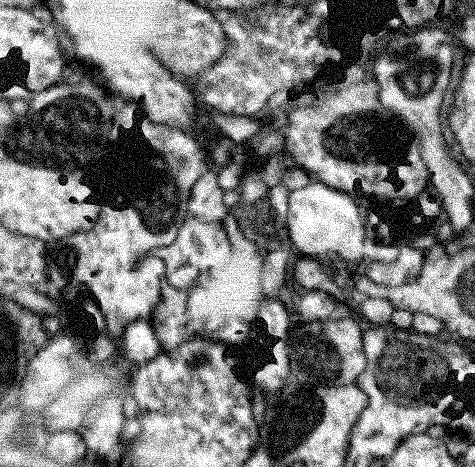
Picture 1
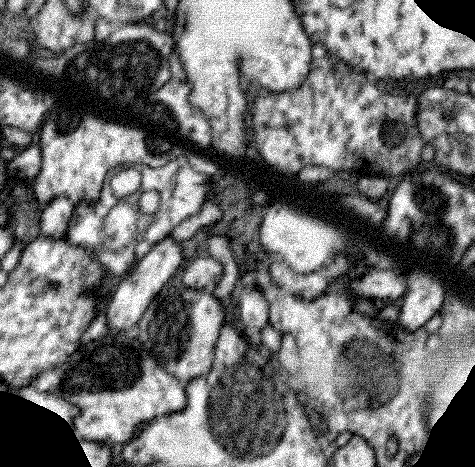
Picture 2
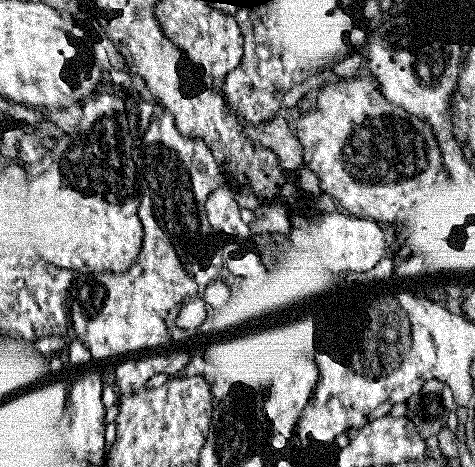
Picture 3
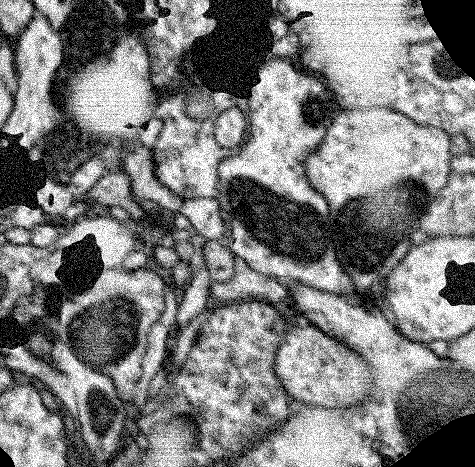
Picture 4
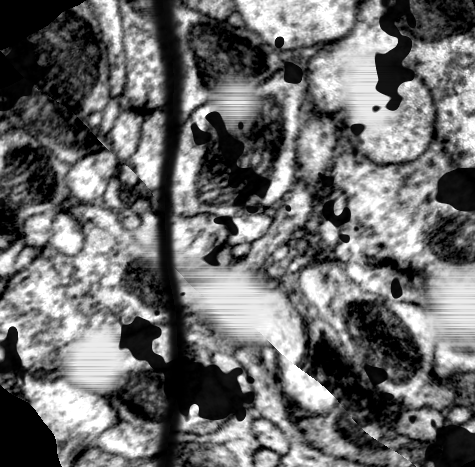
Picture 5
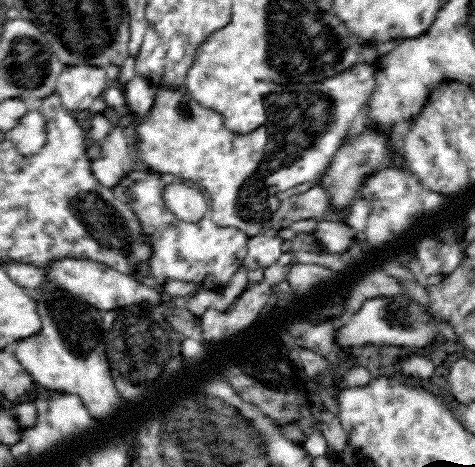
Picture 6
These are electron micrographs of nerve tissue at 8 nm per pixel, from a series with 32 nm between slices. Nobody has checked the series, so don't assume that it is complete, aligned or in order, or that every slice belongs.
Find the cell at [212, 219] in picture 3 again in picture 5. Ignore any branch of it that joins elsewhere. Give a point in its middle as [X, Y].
[245, 230]

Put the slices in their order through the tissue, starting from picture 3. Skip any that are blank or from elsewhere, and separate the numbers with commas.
3, 2, 1, 4, 6, 5

